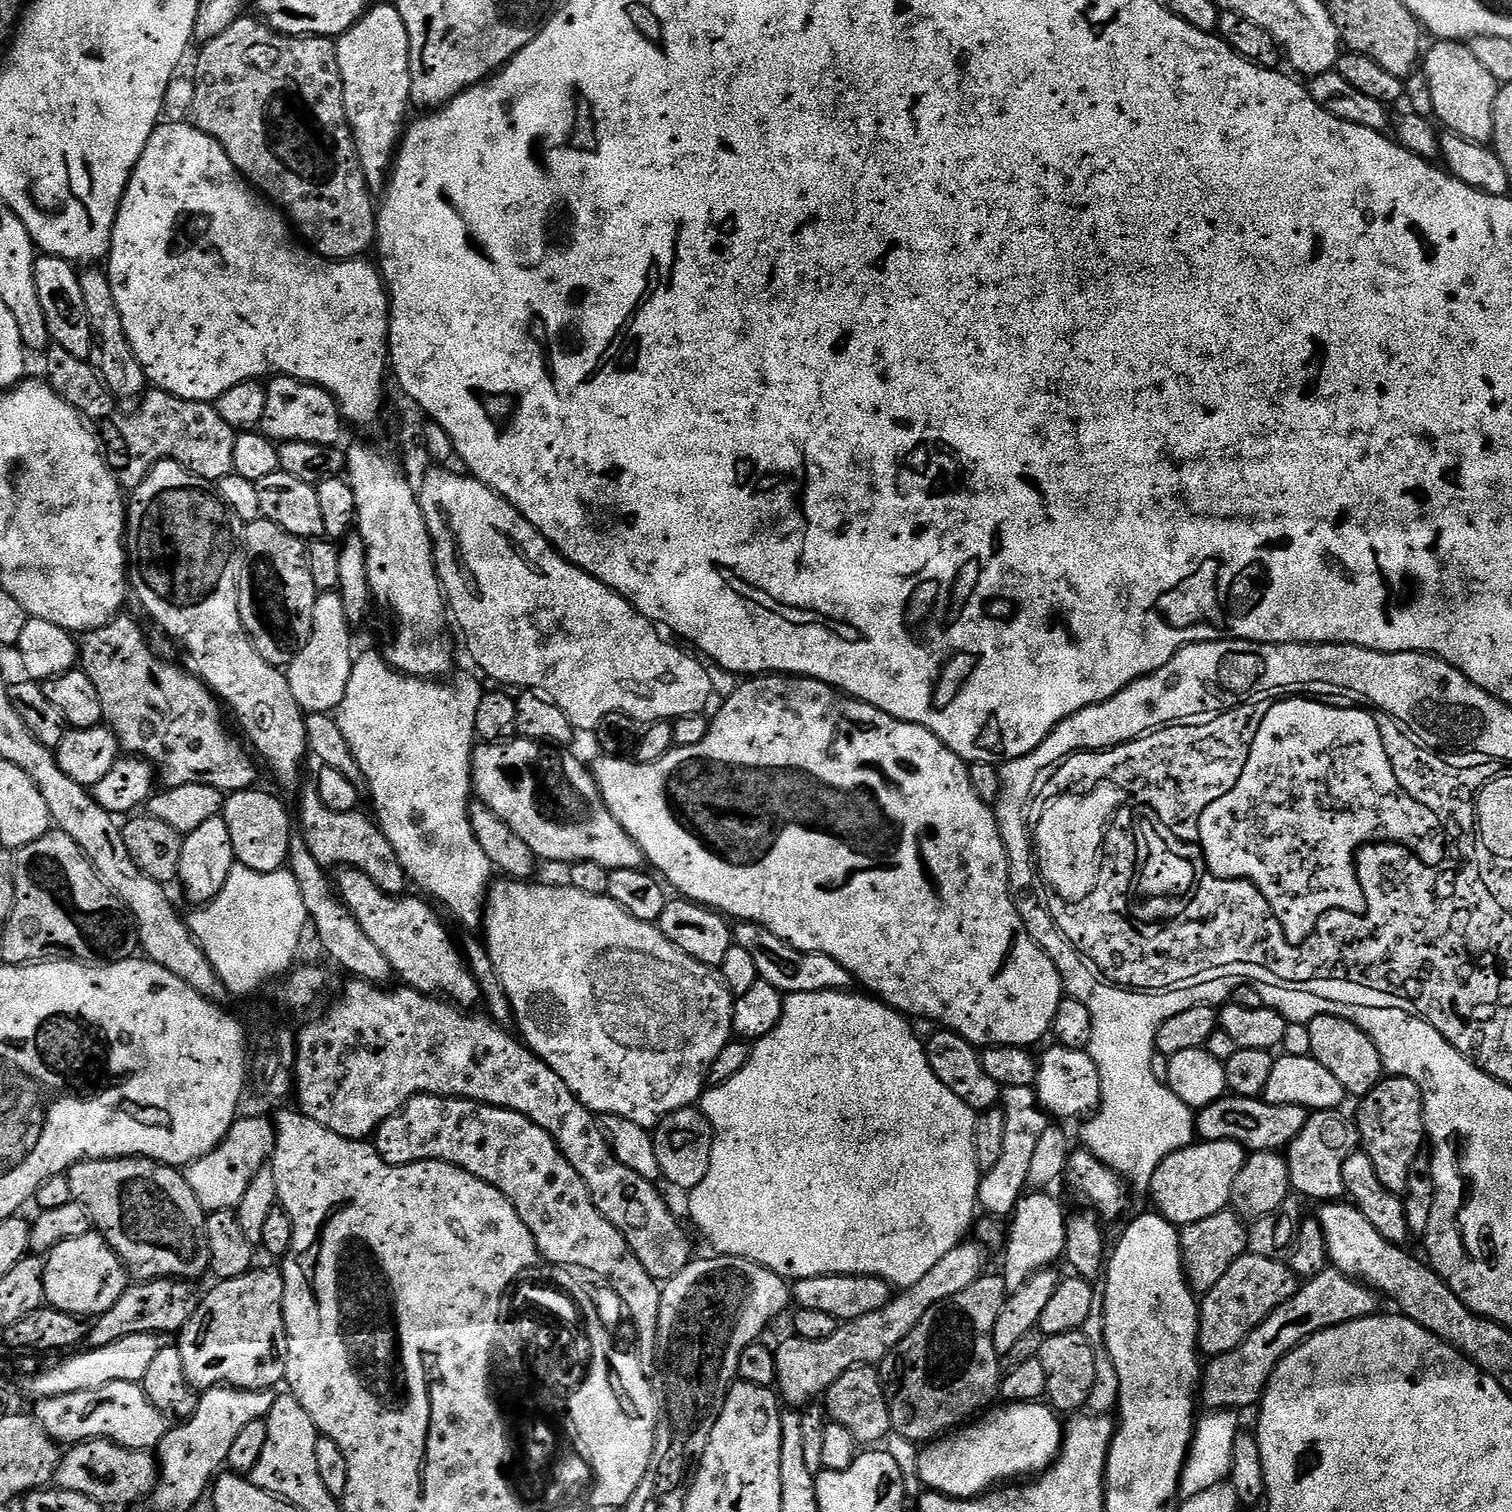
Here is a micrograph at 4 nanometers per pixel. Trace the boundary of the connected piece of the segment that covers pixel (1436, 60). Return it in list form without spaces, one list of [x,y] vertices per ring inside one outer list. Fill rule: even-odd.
[[[1442,40],[1433,43],[1433,48],[1427,49],[1422,60],[1422,75],[1428,80],[1430,98],[1434,98],[1434,116],[1441,120],[1447,131],[1463,136],[1473,142],[1488,142],[1492,138],[1492,111],[1498,91],[1498,83],[1490,72],[1478,62],[1478,58],[1471,52],[1469,45],[1455,40]]]

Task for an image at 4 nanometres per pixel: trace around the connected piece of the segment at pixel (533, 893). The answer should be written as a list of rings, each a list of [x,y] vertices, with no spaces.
[[[497,879],[488,889],[482,921],[482,943],[488,950],[490,962],[502,982],[506,998],[509,999],[519,1035],[523,1043],[544,1060],[546,1066],[550,1066],[550,1070],[554,1070],[554,1074],[558,1074],[558,1078],[566,1082],[566,1086],[570,1086],[570,1090],[589,1110],[605,1117],[630,1118],[630,1122],[638,1122],[638,1126],[655,1129],[670,1113],[695,1105],[701,1099],[708,1084],[708,1071],[710,1066],[714,1066],[714,1058],[718,1058],[728,1041],[733,1039],[734,997],[713,969],[678,950],[678,946],[667,940],[656,924],[647,924],[634,918],[634,914],[626,914],[626,910],[622,910],[622,906],[618,906],[618,902],[614,902],[609,896],[582,894],[582,890],[574,890],[570,886],[551,888],[548,884],[536,883]]]

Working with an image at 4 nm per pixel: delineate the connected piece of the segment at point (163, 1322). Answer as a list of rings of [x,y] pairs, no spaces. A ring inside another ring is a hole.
[[[146,1280],[136,1282],[129,1286],[114,1302],[106,1314],[95,1317],[94,1323],[89,1327],[88,1348],[101,1348],[110,1346],[122,1338],[130,1338],[134,1334],[146,1334],[156,1336],[160,1332],[179,1333],[190,1322],[190,1318],[196,1313],[198,1303],[198,1292],[191,1283],[186,1280]]]

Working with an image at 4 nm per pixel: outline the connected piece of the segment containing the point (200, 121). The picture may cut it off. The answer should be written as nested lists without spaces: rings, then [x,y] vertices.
[[[248,14],[241,16],[238,22],[234,22],[234,26],[230,26],[230,30],[226,30],[226,34],[218,34],[201,47],[204,49],[196,60],[196,93],[192,96],[190,123],[192,127],[202,130],[220,143],[222,150],[226,150],[230,162],[234,162],[234,166],[240,171],[240,175],[284,213],[294,225],[295,231],[307,241],[311,251],[317,256],[323,256],[326,260],[354,260],[363,257],[364,251],[367,248],[371,249],[376,242],[378,208],[375,203],[372,205],[374,196],[368,191],[362,166],[356,156],[355,140],[347,122],[342,74],[339,72],[339,58],[336,53],[337,41],[327,36],[283,36],[263,20],[259,18],[251,20],[250,16]]]

